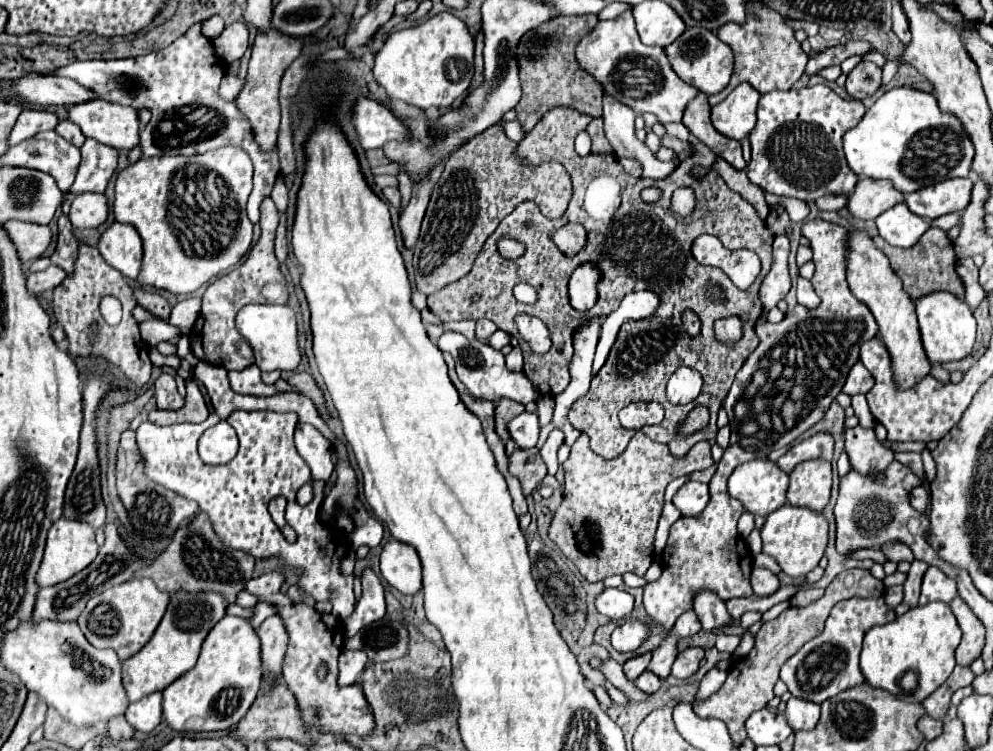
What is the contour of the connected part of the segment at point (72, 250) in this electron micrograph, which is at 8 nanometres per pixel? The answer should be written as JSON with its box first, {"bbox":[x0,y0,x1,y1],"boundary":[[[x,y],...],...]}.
{"bbox":[51,215,79,273],"boundary":[[[67,215],[59,217],[59,241],[57,241],[57,249],[51,255],[51,261],[59,267],[65,267],[65,271],[73,273],[73,263],[77,259],[77,251],[79,251],[79,241],[73,235],[73,227]]]}

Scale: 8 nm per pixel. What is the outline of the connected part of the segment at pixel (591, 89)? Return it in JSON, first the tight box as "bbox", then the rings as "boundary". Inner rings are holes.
{"bbox":[517,15,603,131],"boundary":[[[561,15],[545,25],[541,29],[535,29],[533,33],[527,33],[521,39],[519,45],[519,65],[521,65],[521,85],[523,85],[523,97],[517,103],[517,119],[523,123],[527,131],[531,131],[537,121],[553,107],[565,105],[579,113],[601,117],[601,103],[603,93],[601,87],[585,75],[583,69],[579,69],[575,59],[575,47],[597,25],[597,15]]]}

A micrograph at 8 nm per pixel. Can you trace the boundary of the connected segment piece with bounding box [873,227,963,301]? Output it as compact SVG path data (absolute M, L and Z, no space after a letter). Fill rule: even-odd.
M931 227L919 239L919 243L913 249L897 249L897 247L891 247L879 235L873 237L873 243L877 245L877 249L881 249L889 257L891 269L903 281L903 289L909 293L909 297L913 301L919 299L919 297L925 297L927 293L933 293L933 291L949 291L949 293L955 293L955 295L963 295L961 281L959 281L959 277L955 273L953 245L949 243L947 233L941 233L941 229L933 229Z

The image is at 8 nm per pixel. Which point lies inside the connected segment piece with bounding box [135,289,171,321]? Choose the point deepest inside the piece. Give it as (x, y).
(153, 302)

